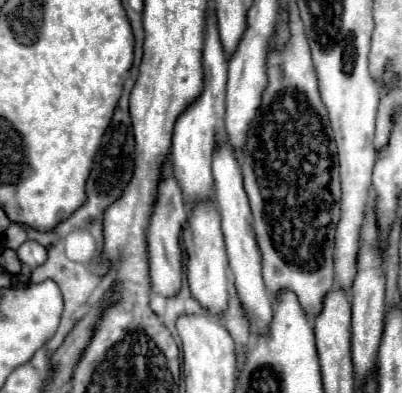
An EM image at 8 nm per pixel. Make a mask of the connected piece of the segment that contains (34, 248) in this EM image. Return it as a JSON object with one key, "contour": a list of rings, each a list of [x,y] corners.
{"contour":[[[25,240],[17,248],[17,256],[29,268],[37,268],[37,266],[41,266],[47,260],[47,250],[39,242],[35,242],[35,240]]]}

